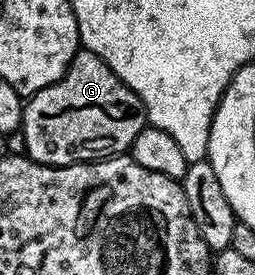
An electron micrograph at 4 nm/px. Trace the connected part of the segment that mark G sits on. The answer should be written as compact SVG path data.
M82 48L71 59L67 71L58 81L43 87L25 101L25 114L21 120L20 136L25 136L24 152L41 165L75 165L86 161L103 161L106 157L125 155L132 150L135 135L147 128L145 105L107 67L107 63L91 50Z

